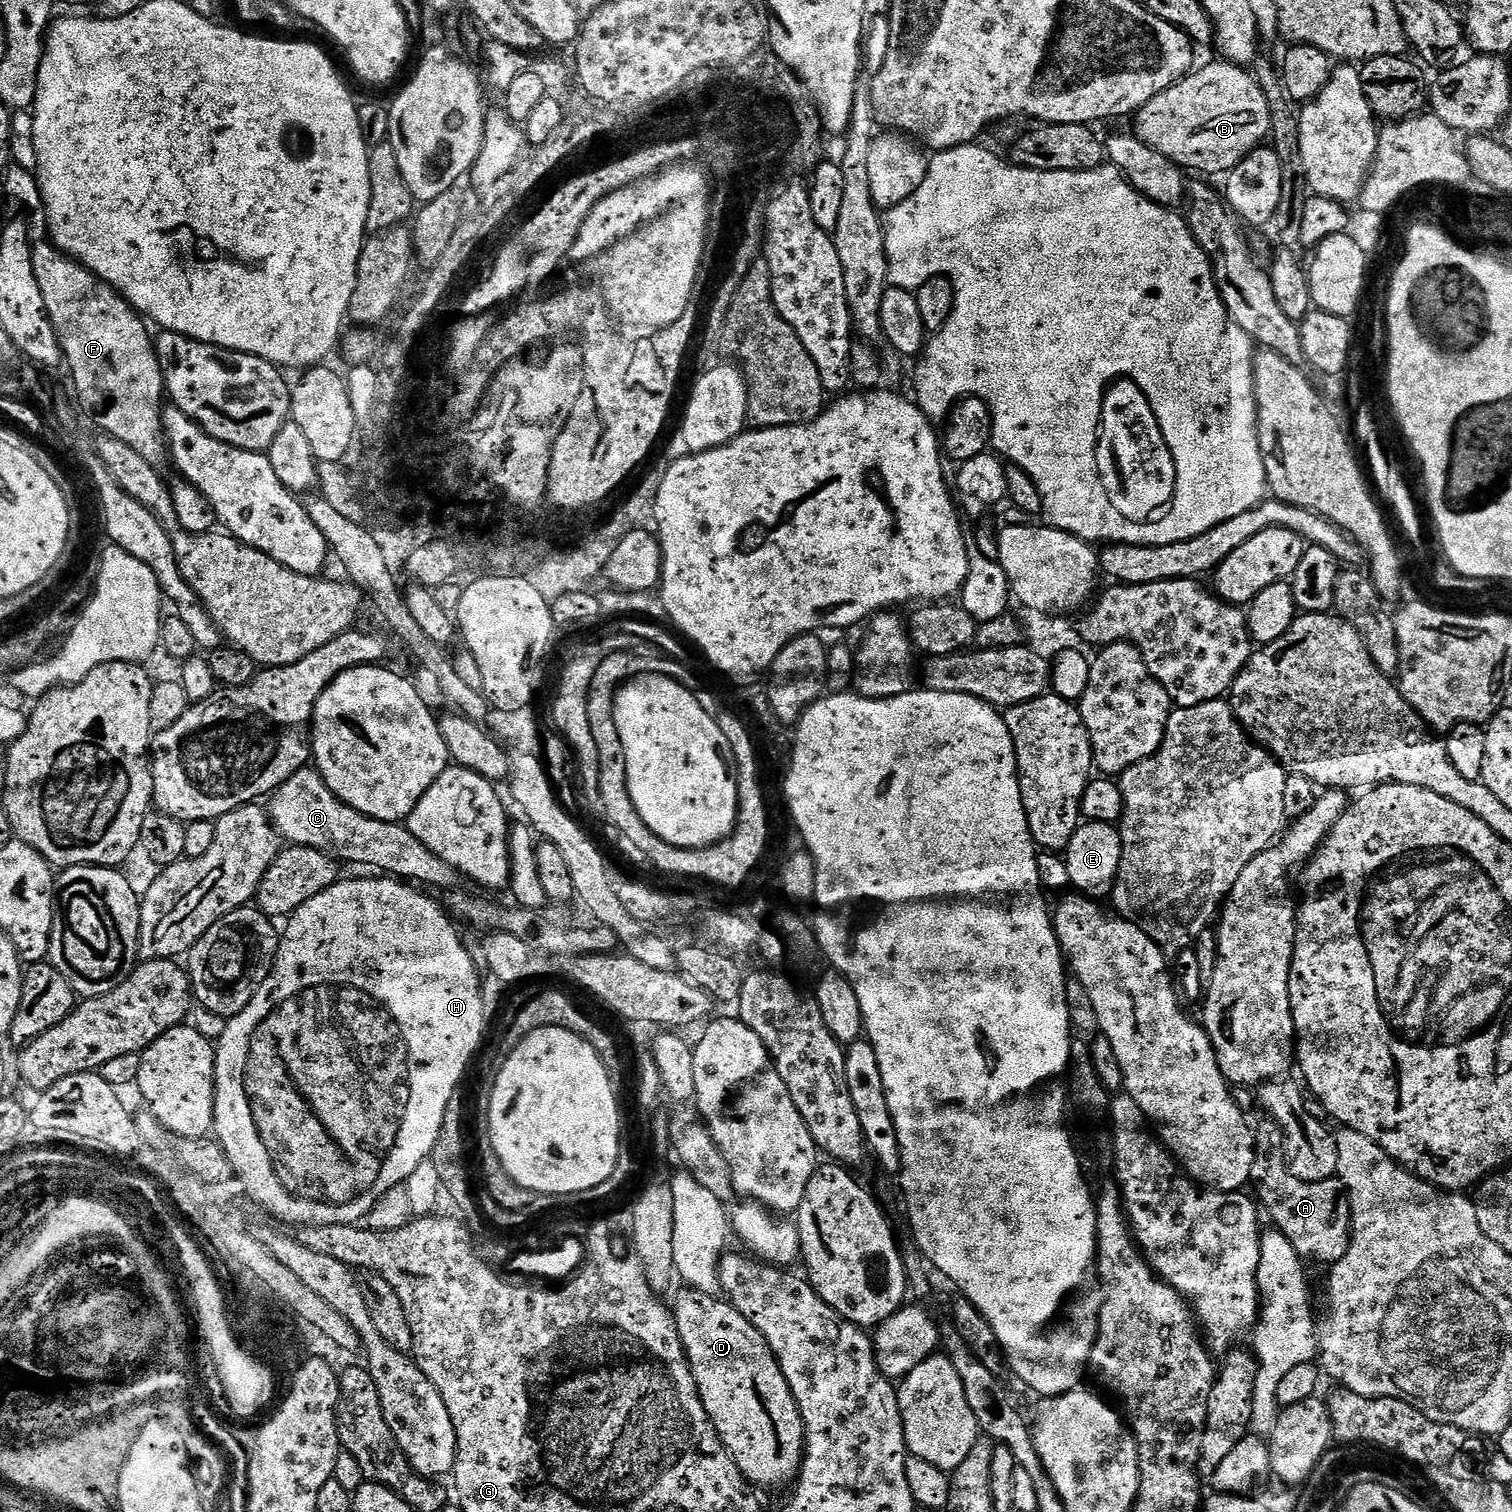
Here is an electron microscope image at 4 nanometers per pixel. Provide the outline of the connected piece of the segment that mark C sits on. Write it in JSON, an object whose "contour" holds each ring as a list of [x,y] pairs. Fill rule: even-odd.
{"contour":[[[305,766],[297,770],[272,793],[270,803],[272,824],[289,845],[313,848],[348,864],[365,864],[368,870],[405,882],[415,882],[429,889],[456,890],[461,887],[460,872],[454,870],[450,862],[442,862],[438,854],[426,850],[426,846],[410,834],[407,826],[400,822],[382,822],[354,810],[338,799],[330,786],[326,786],[315,767]]]}

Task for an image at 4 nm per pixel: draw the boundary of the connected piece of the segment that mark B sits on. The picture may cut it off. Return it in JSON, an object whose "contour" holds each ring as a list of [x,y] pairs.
{"contour":[[[1227,62],[1219,63],[1208,64],[1205,68],[1197,67],[1174,86],[1162,90],[1162,94],[1150,98],[1150,102],[1146,102],[1146,106],[1142,106],[1134,116],[1134,135],[1137,139],[1150,146],[1150,150],[1166,154],[1166,158],[1170,158],[1181,168],[1193,168],[1196,174],[1231,172],[1236,164],[1242,162],[1242,158],[1246,158],[1246,154],[1261,147],[1270,136],[1271,112],[1267,108],[1266,98],[1256,82],[1256,77],[1247,67]]]}

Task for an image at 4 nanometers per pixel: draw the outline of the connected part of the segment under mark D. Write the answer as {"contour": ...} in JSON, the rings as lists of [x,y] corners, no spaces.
{"contour":[[[684,1286],[681,1289],[670,1300],[670,1311],[676,1323],[678,1338],[682,1338],[684,1353],[694,1374],[702,1406],[724,1443],[724,1448],[732,1455],[749,1485],[757,1489],[787,1489],[795,1485],[800,1475],[800,1463],[804,1460],[804,1419],[786,1382],[786,1374],[782,1374],[778,1358],[770,1350],[766,1338],[762,1338],[754,1325],[746,1322],[746,1318],[742,1318],[742,1314],[738,1314],[736,1307],[729,1304],[727,1299],[699,1292],[697,1288]]]}

